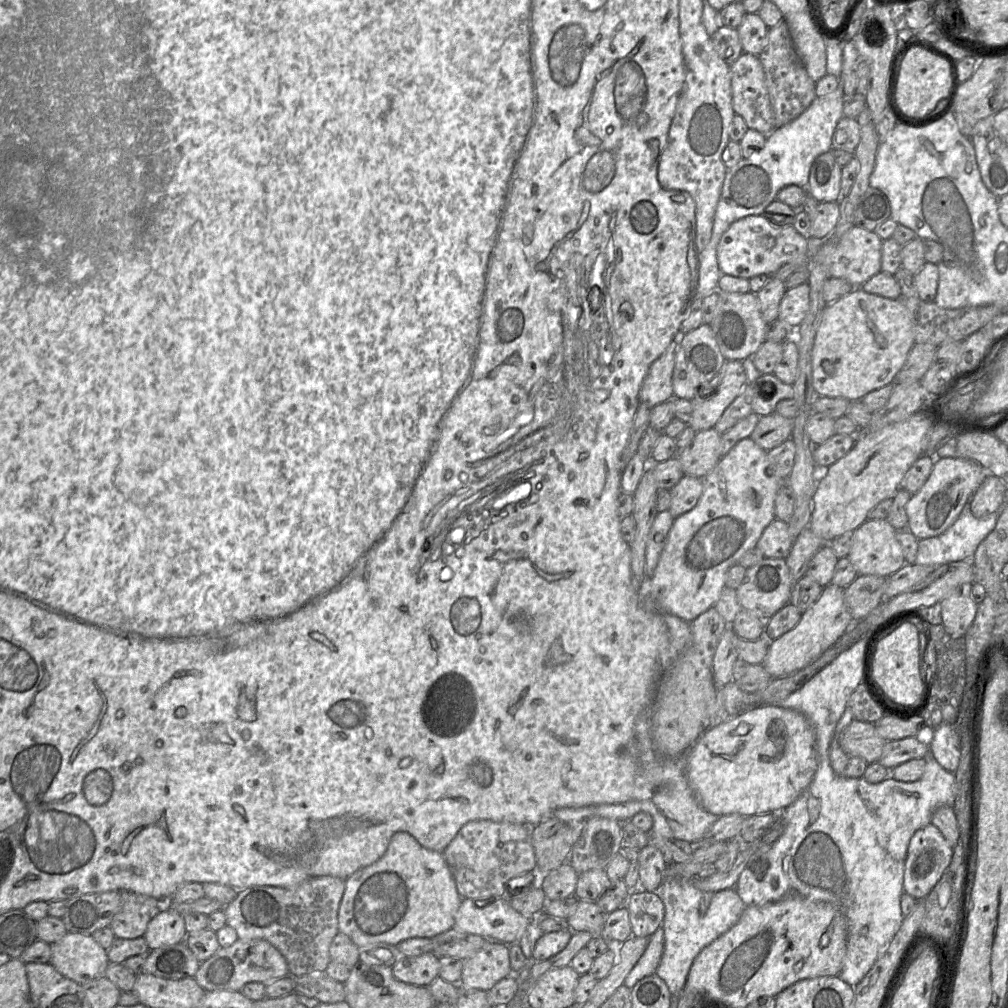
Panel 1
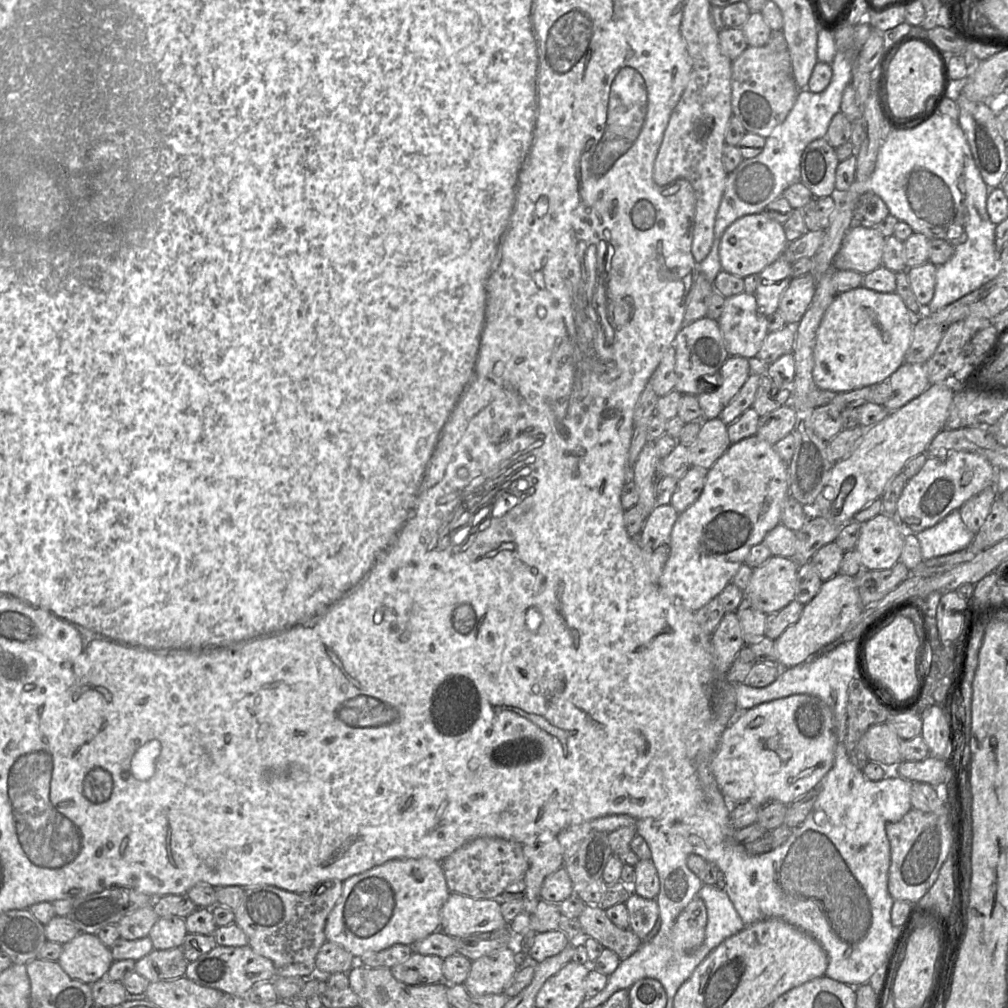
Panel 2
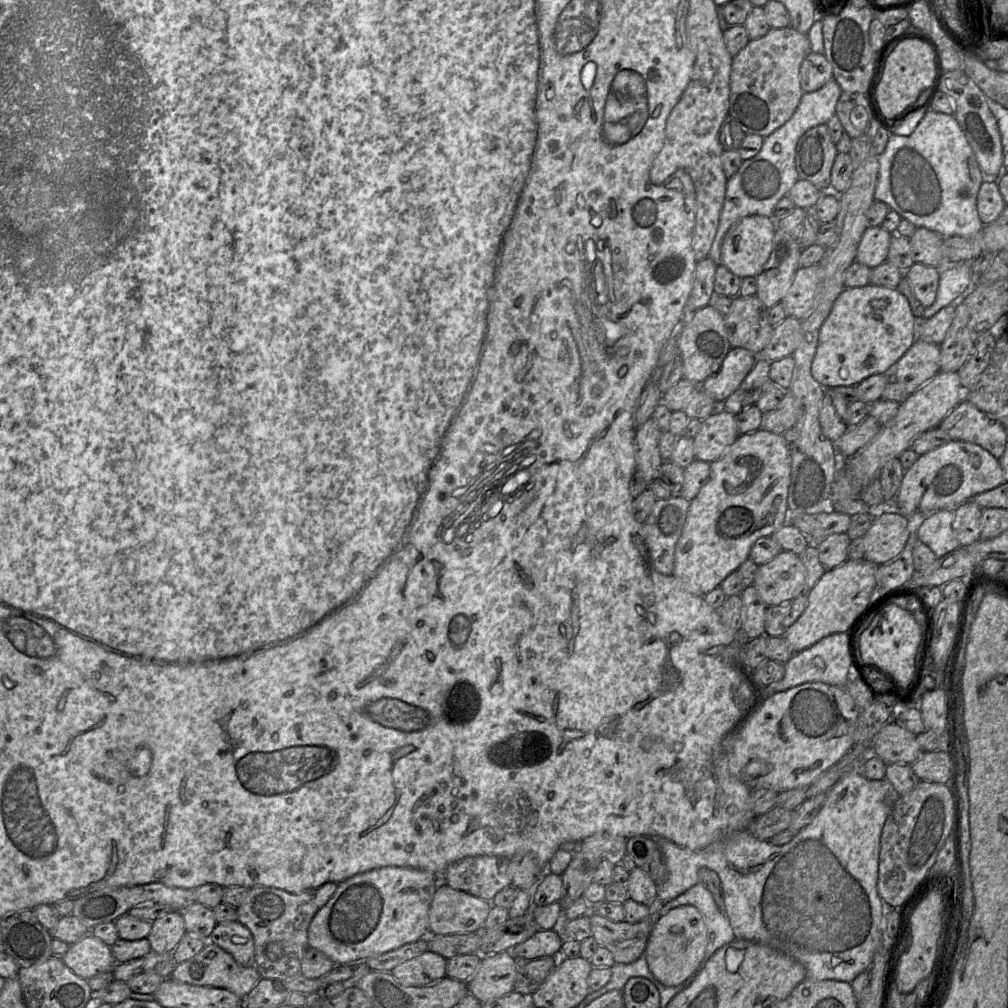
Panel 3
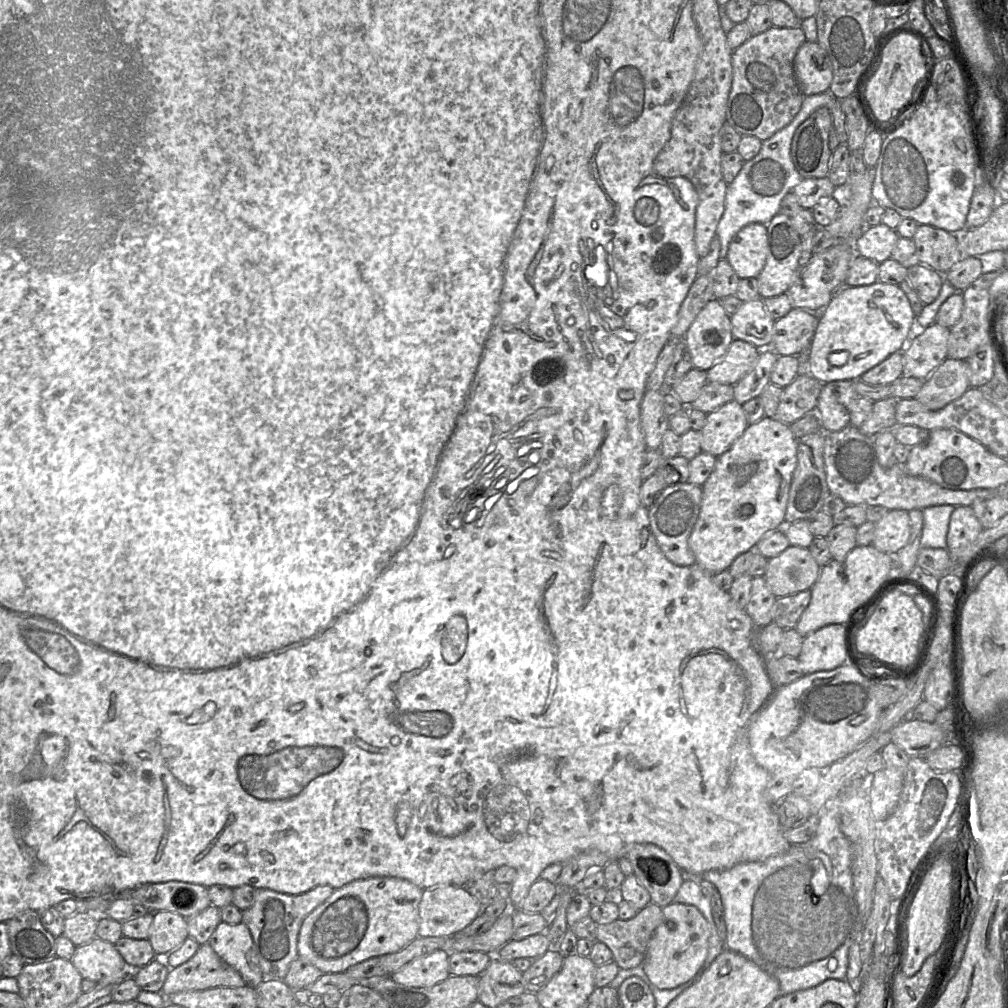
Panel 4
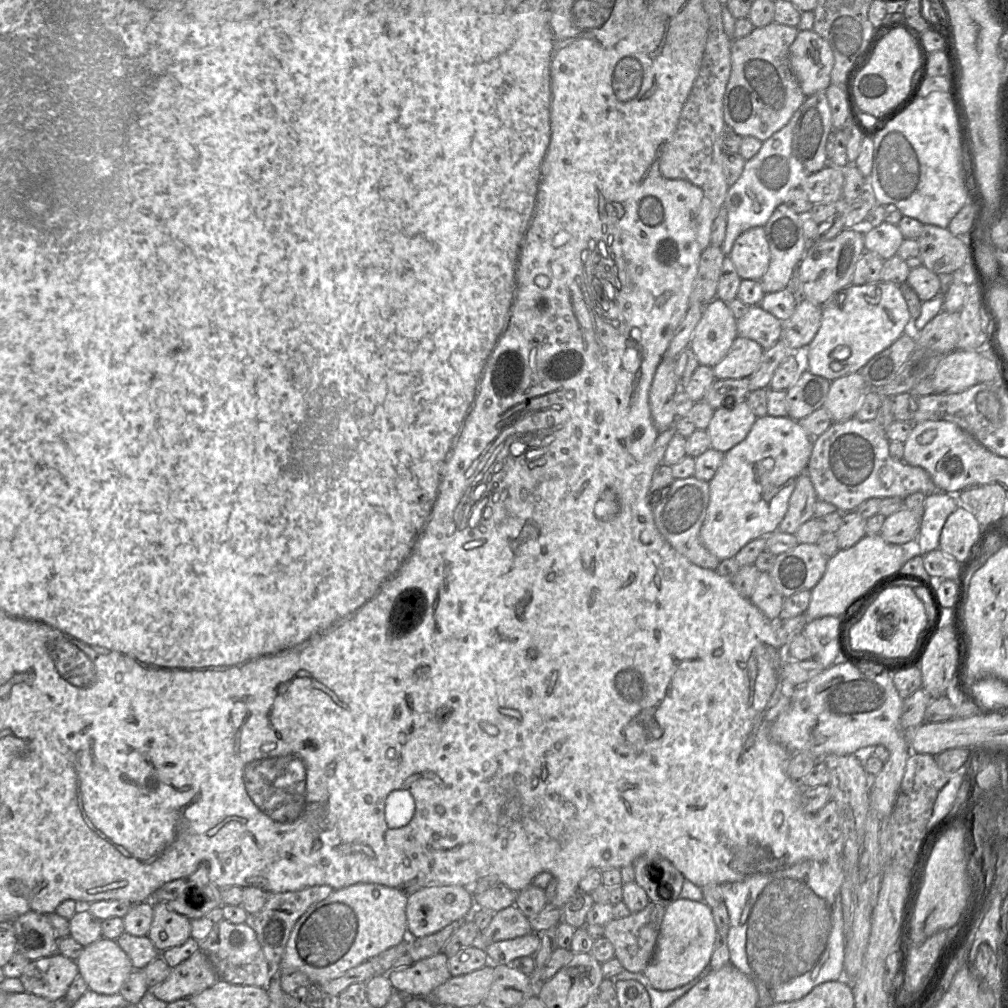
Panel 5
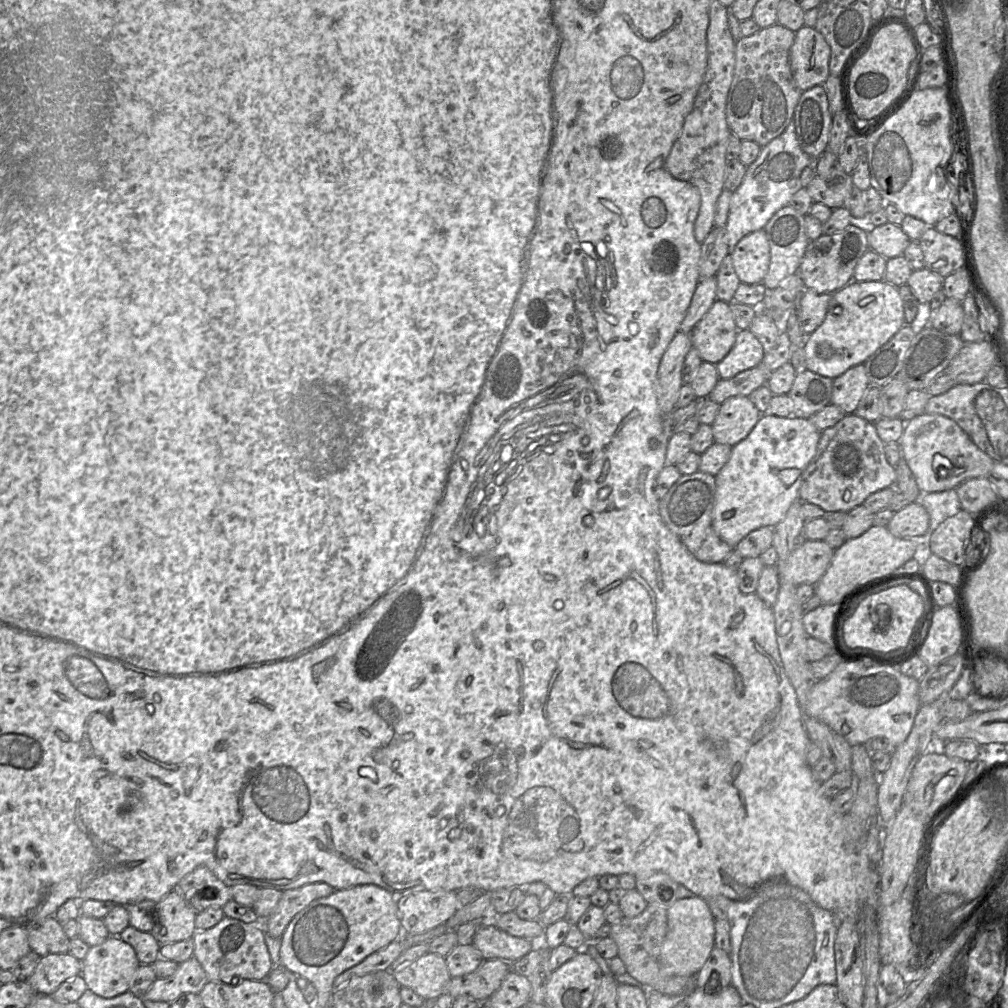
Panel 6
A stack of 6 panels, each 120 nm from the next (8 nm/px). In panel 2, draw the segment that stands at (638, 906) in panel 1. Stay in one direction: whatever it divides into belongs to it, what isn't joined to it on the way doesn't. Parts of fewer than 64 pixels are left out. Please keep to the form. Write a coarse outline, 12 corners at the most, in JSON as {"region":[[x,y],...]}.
{"region":[[632,892],[629,929],[643,940],[659,918],[656,899]]}

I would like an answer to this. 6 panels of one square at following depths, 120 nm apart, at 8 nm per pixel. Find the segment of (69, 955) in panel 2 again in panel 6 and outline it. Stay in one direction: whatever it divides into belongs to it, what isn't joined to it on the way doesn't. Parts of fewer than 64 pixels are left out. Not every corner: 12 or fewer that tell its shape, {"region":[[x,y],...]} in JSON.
{"region":[[118,936],[89,948],[81,976],[96,995],[129,991],[140,962]]}

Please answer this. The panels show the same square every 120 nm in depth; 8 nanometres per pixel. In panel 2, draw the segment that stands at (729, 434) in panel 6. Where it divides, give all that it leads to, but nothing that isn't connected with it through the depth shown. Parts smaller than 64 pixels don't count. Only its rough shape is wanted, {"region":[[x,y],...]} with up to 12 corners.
{"region":[[720,417],[702,420],[688,447],[691,466],[709,470],[731,445]]}

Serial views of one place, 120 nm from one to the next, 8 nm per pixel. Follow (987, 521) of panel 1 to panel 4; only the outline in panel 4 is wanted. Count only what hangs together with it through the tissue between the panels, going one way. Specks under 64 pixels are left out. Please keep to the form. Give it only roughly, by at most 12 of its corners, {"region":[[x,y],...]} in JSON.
{"region":[[955,507],[922,509],[921,548],[947,548]]}

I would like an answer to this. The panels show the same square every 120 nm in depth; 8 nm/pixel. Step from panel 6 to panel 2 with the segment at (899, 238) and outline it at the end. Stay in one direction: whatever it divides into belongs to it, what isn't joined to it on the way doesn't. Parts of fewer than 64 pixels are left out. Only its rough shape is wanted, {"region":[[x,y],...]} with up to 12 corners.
{"region":[[855,225],[834,258],[835,270],[863,275],[882,265],[886,237]]}

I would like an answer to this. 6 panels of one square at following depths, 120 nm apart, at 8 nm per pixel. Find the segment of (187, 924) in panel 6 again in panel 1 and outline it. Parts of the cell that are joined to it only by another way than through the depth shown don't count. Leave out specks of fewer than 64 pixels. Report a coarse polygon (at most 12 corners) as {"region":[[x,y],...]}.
{"region":[[165,905],[143,936],[149,950],[187,935],[183,916]]}

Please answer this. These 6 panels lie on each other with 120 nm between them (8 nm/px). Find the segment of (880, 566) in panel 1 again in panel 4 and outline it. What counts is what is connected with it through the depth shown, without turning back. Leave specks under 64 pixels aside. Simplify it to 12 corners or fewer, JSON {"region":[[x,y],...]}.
{"region":[[906,510],[876,523],[873,546],[895,555],[910,538]]}

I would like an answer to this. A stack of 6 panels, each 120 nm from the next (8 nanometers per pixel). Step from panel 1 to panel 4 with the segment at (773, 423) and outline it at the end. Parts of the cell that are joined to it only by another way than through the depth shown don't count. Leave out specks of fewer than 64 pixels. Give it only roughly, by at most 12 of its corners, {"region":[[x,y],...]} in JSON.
{"region":[[799,373],[784,387],[774,417],[791,425],[815,413],[823,385]]}

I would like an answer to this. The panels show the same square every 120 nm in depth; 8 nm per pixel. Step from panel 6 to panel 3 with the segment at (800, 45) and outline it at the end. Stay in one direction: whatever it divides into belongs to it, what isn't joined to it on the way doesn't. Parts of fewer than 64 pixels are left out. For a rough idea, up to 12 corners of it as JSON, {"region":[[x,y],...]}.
{"region":[[810,52],[799,70],[803,92],[833,78],[824,53]]}

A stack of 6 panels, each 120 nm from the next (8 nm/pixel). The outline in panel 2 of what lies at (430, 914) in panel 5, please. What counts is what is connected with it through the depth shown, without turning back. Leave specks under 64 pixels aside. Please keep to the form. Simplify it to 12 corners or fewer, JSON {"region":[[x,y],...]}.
{"region":[[452,892],[440,930],[455,938],[508,925],[498,899]]}

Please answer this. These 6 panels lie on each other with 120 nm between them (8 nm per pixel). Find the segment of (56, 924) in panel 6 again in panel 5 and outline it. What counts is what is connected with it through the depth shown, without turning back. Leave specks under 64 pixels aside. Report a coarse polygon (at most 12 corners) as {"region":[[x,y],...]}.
{"region":[[29,911],[13,922],[16,953],[53,956],[58,942],[48,915]]}

